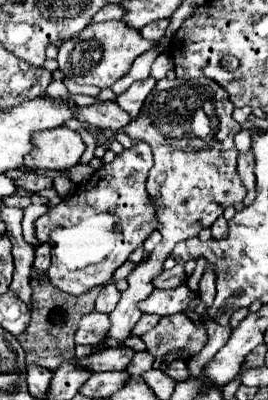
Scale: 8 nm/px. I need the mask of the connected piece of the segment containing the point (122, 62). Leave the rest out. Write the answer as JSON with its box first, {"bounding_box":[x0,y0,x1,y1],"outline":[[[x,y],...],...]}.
{"bounding_box":[58,20,156,88],"outline":[[[120,20],[102,22],[102,24],[88,24],[76,38],[62,42],[58,50],[58,64],[64,78],[70,78],[78,84],[92,84],[98,88],[110,88],[116,80],[124,78],[132,68],[134,60],[154,48],[156,42],[148,42],[136,32],[134,28],[124,26]]]}

